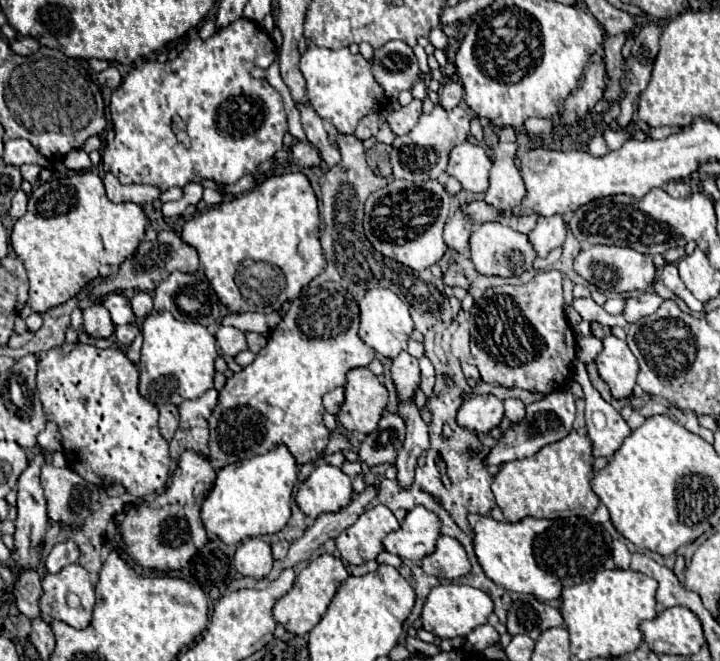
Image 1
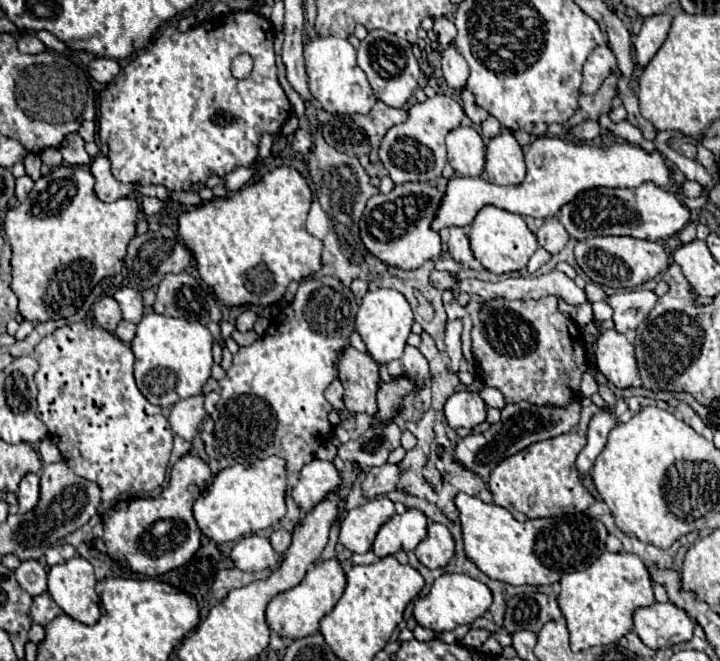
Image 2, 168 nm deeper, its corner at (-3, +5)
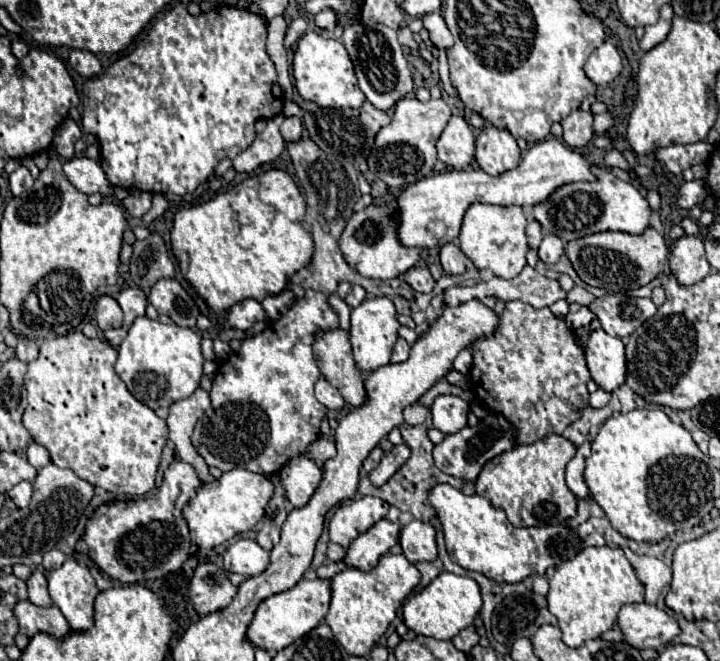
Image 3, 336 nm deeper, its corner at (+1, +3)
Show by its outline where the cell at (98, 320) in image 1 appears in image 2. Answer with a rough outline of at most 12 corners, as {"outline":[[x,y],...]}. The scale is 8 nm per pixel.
{"outline":[[105,295],[93,305],[99,327],[113,333],[121,321],[121,309]]}

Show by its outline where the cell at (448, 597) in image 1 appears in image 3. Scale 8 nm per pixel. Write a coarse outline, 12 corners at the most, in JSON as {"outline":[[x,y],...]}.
{"outline":[[441,573],[403,605],[417,635],[453,639],[481,609],[471,577]]}

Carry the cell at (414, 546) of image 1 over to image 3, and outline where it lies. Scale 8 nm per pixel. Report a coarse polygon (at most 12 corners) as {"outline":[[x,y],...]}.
{"outline":[[377,521],[351,541],[343,561],[371,571],[399,541],[399,523]]}

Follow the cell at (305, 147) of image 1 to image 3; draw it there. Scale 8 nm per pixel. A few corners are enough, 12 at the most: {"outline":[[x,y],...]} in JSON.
{"outline":[[285,117],[281,133],[285,141],[297,141],[303,125],[299,117]]}

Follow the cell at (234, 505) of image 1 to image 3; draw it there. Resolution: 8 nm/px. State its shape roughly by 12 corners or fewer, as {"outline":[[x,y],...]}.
{"outline":[[231,469],[183,507],[191,543],[255,529],[273,483]]}

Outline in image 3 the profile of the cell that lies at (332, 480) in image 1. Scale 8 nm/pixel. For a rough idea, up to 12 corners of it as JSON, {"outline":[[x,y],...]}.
{"outline":[[305,455],[279,471],[287,499],[303,507],[323,477]]}

